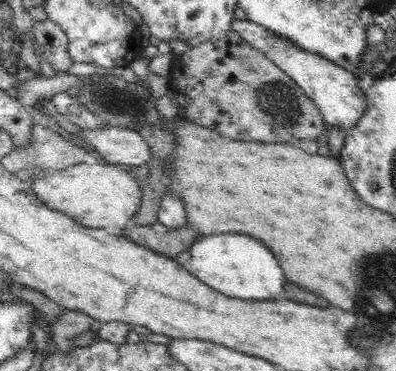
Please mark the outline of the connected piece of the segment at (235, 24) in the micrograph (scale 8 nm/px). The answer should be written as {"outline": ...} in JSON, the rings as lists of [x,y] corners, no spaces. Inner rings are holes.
{"outline":[[[235,18],[231,23],[231,29],[292,78],[318,106],[325,123],[330,124],[333,128],[344,128],[346,131],[360,121],[367,105],[365,92],[360,90],[359,78],[356,74],[312,51],[297,47],[290,40],[252,21]]]}

